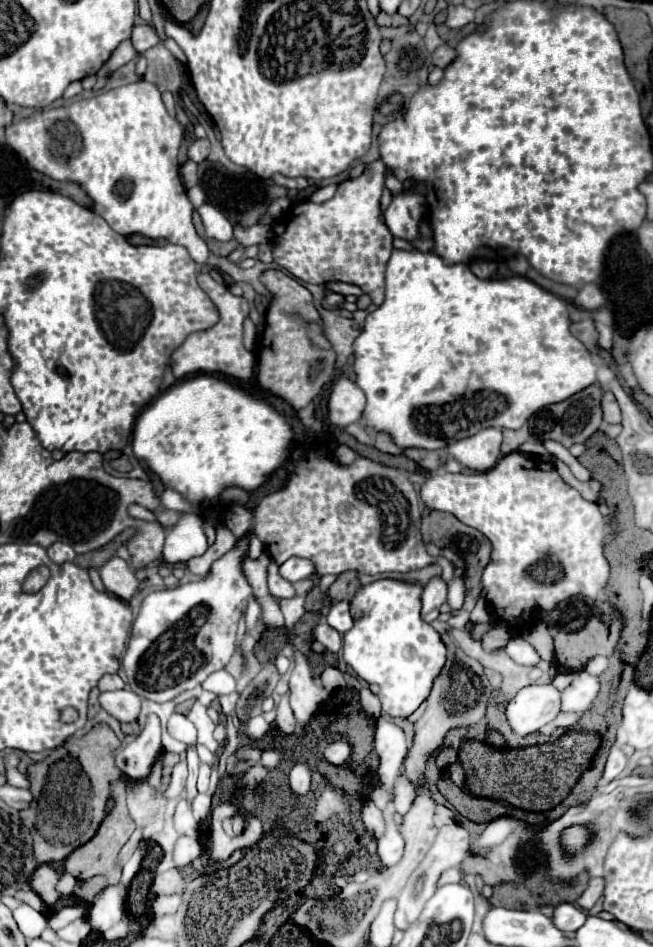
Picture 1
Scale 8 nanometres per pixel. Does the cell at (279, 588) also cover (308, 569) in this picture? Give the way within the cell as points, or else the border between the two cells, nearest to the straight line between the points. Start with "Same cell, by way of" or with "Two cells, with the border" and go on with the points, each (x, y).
Two cells, with the border (279, 565), (278, 572), (280, 573), (280, 576), (282, 576), (282, 578), (285, 578), (286, 580), (288, 580), (288, 582), (291, 583)

